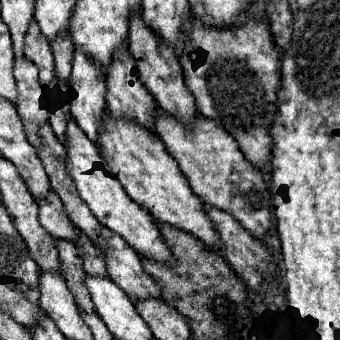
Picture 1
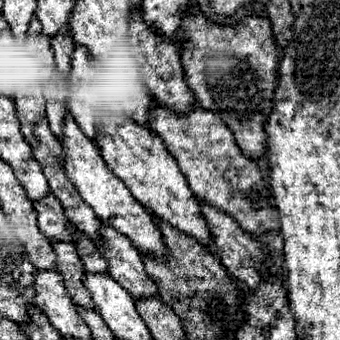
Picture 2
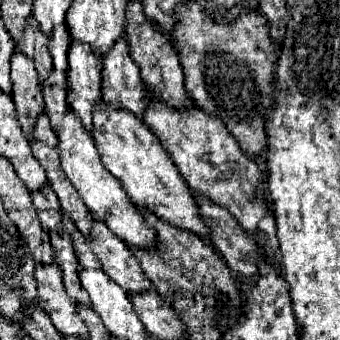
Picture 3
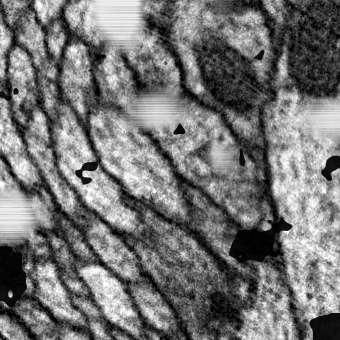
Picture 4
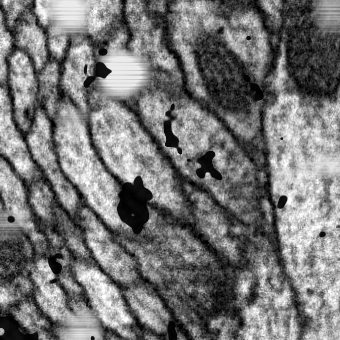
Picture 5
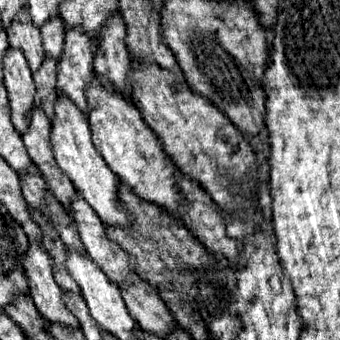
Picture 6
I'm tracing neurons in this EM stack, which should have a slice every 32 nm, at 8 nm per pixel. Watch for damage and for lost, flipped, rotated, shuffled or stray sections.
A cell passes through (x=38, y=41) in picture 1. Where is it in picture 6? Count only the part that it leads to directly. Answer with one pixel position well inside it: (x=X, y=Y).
(x=23, y=35)

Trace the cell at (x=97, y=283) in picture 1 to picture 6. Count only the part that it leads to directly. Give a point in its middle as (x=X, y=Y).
(x=104, y=301)

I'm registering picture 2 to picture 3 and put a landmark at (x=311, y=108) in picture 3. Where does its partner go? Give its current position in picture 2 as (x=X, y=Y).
(x=307, y=109)

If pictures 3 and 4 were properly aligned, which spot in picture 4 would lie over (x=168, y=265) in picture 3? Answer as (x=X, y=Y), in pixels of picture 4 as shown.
(x=166, y=261)

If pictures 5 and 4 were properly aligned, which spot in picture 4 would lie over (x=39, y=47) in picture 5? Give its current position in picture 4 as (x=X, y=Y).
(x=38, y=43)

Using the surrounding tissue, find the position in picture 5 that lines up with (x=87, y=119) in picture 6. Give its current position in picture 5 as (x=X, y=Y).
(x=86, y=119)

